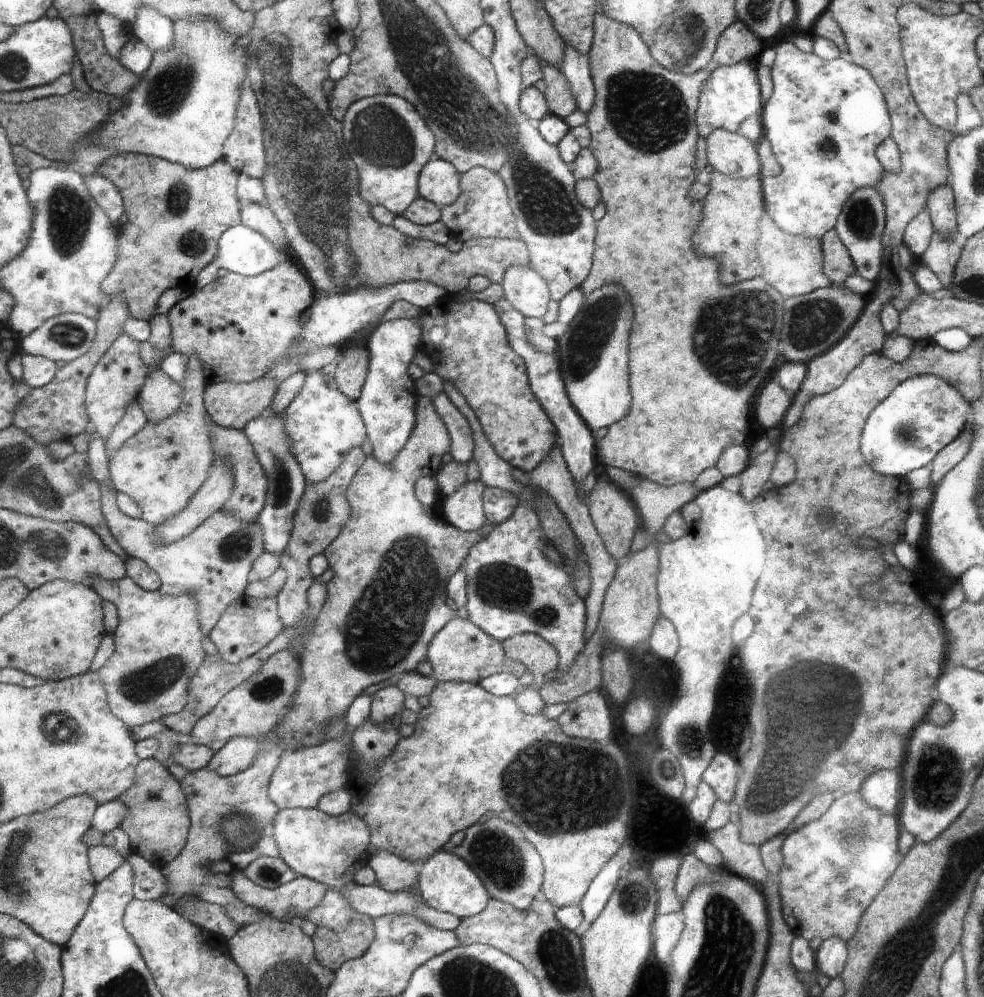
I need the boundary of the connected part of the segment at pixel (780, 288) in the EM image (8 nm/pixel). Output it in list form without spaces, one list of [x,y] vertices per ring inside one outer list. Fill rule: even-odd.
[[[764,212],[763,218],[759,223],[759,238],[762,238],[762,264],[766,264],[766,272],[762,271],[762,278],[767,280],[768,284],[772,285],[782,296],[795,297],[798,295],[805,295],[811,293],[812,291],[818,290],[820,287],[827,287],[831,285],[829,277],[825,275],[824,271],[824,253],[821,251],[821,241],[817,241],[816,239],[812,240],[808,237],[800,236],[788,236],[788,234],[784,234],[774,220],[772,220],[771,216],[768,216],[768,212],[766,212],[766,220],[764,220]]]

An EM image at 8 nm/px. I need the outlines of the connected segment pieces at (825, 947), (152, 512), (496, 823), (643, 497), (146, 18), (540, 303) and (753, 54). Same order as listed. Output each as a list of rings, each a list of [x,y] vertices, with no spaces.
[[[840,938],[824,939],[815,952],[817,971],[831,979],[844,970],[847,959],[847,945]]]
[[[190,355],[189,368],[187,368],[189,374],[183,385],[185,387],[184,394],[178,410],[158,424],[147,421],[142,430],[123,442],[122,448],[109,458],[111,486],[117,493],[126,493],[130,498],[133,498],[140,507],[141,518],[153,527],[166,523],[184,511],[212,473],[213,461],[215,460],[212,442],[213,419],[207,412],[203,393],[205,370],[203,360],[198,355]]]
[[[488,818],[468,827],[464,836],[453,851],[482,879],[489,896],[506,901],[517,909],[528,908],[542,886],[544,870],[536,848],[528,844],[522,832],[502,818]]]
[[[650,479],[641,480],[636,486],[626,489],[638,507],[638,512],[642,513],[646,535],[652,539],[663,530],[670,514],[680,511],[684,504],[694,500],[702,491],[689,482],[665,487]]]
[[[140,7],[136,20],[129,26],[131,34],[138,37],[152,51],[167,51],[174,40],[173,22],[150,7]]]
[[[530,262],[526,266],[509,266],[501,285],[506,300],[526,318],[541,319],[546,314],[548,301],[551,299],[549,286]]]
[[[738,20],[719,39],[713,61],[721,65],[735,65],[742,61],[756,61],[766,42]]]

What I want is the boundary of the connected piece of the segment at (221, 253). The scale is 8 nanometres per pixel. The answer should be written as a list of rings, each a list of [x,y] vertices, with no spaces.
[[[234,225],[230,227],[220,238],[220,246],[217,248],[216,259],[202,269],[198,276],[200,288],[211,283],[217,278],[217,271],[220,268],[228,270],[229,273],[238,273],[245,277],[253,277],[261,272],[272,270],[284,261],[288,262],[292,254],[286,250],[275,247],[265,236],[244,225]]]

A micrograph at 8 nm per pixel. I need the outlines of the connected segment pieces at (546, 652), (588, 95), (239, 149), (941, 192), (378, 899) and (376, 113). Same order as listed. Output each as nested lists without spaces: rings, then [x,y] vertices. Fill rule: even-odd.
[[[520,633],[501,642],[504,654],[522,663],[525,670],[544,678],[560,667],[557,648],[536,633]]]
[[[568,43],[564,44],[564,50],[561,71],[571,86],[577,109],[587,114],[595,101],[595,86],[590,68],[589,52],[580,52],[580,49]]]
[[[246,88],[246,96],[241,98],[242,108],[239,104],[236,112],[238,128],[224,142],[223,159],[238,176],[247,174],[260,179],[266,168],[260,107],[250,88]]]
[[[946,182],[930,189],[927,196],[926,208],[932,219],[934,234],[929,242],[929,247],[924,251],[922,260],[926,266],[930,267],[936,276],[943,282],[944,288],[950,286],[949,282],[958,262],[961,250],[963,249],[966,239],[957,232],[957,214],[955,205],[955,194],[950,183]]]
[[[352,882],[343,886],[343,895],[354,911],[376,920],[387,914],[414,913],[434,928],[455,932],[460,924],[457,916],[434,910],[423,902],[416,891],[385,891],[378,884],[358,885]]]
[[[374,96],[354,101],[341,121],[344,125],[344,143],[348,147],[359,176],[359,195],[370,205],[386,207],[392,214],[404,215],[419,194],[419,176],[434,152],[434,134],[414,110],[410,102],[398,96]]]

